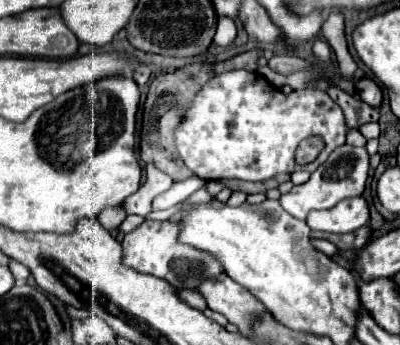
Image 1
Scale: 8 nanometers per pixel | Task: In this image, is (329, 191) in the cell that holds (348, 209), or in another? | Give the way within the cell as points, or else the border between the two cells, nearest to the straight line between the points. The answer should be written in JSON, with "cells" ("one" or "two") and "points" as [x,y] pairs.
{"cells":"two","points":[[306,221],[309,212],[313,210],[328,210],[333,208],[335,204],[341,203],[341,200],[363,195]]}

